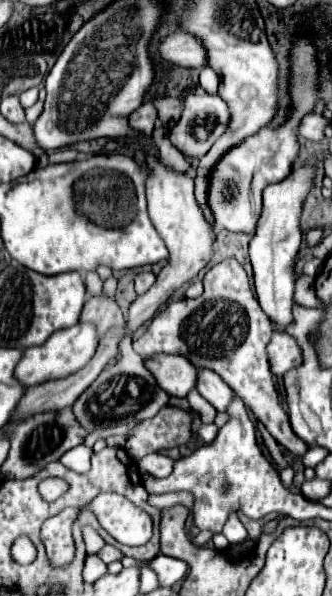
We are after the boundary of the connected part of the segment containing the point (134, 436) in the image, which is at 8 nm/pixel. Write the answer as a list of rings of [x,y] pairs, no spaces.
[[[167,405],[153,419],[137,423],[127,433],[125,451],[131,459],[139,461],[147,453],[187,445],[191,437],[191,415]]]

